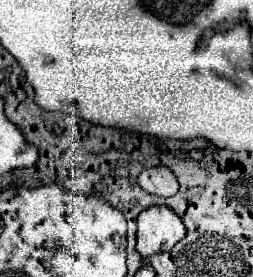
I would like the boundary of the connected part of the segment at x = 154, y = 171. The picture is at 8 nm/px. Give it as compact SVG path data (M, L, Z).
M150 167L150 169L144 169L142 175L146 175L148 191L162 191L162 197L172 197L178 191L178 179L172 173L172 169Z

